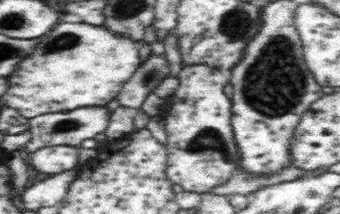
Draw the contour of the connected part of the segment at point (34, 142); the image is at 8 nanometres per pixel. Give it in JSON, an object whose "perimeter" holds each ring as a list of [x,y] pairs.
{"perimeter":[[[91,106],[35,116],[29,120],[32,135],[24,150],[28,154],[44,146],[78,148],[83,140],[104,134],[110,112],[107,107]]]}

